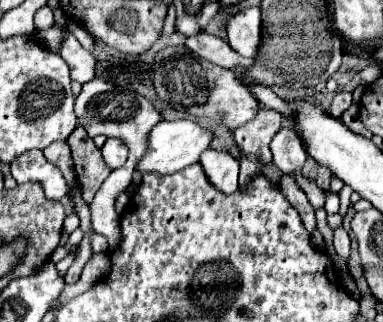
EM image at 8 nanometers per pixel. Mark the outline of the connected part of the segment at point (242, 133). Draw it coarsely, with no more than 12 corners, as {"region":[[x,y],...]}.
{"region":[[260,110],[234,130],[244,150],[240,188],[272,162],[270,140],[280,130],[276,110]]}

